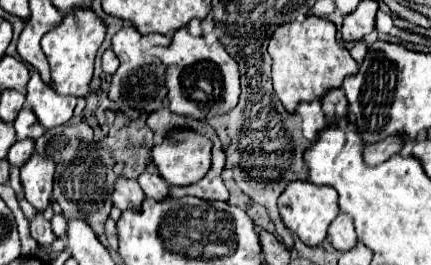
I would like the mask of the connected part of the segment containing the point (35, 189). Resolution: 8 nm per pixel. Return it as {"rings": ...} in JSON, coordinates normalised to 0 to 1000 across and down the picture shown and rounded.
{"rings":[[[77,581],[63,604],[63,619],[53,619],[49,634],[49,694],[58,747],[72,762],[72,777],[86,800],[100,800],[114,770],[123,717],[123,657],[128,657],[128,619],[90,581]]]}

